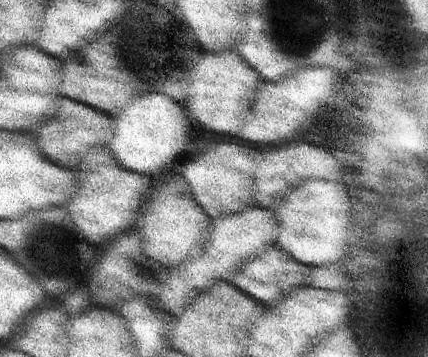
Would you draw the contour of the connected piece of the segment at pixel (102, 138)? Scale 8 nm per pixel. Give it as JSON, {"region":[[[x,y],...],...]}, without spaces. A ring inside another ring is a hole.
{"region":[[[61,98],[60,113],[56,113],[56,121],[52,121],[52,125],[45,125],[39,137],[39,145],[41,150],[46,152],[46,155],[52,161],[58,161],[60,155],[74,155],[78,151],[88,151],[92,145],[100,145],[100,147],[108,147],[112,143],[112,133],[115,131],[115,123],[118,117],[112,117],[108,113],[104,113],[101,109],[96,109],[88,103],[74,101],[74,99]],[[48,149],[48,151],[46,151]]]}

